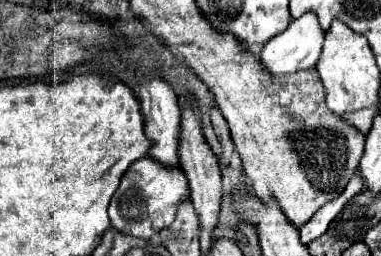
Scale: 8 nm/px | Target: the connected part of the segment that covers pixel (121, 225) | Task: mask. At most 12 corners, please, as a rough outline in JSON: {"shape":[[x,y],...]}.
{"shape":[[143,157],[109,205],[111,225],[151,239],[191,189],[181,165]]}

